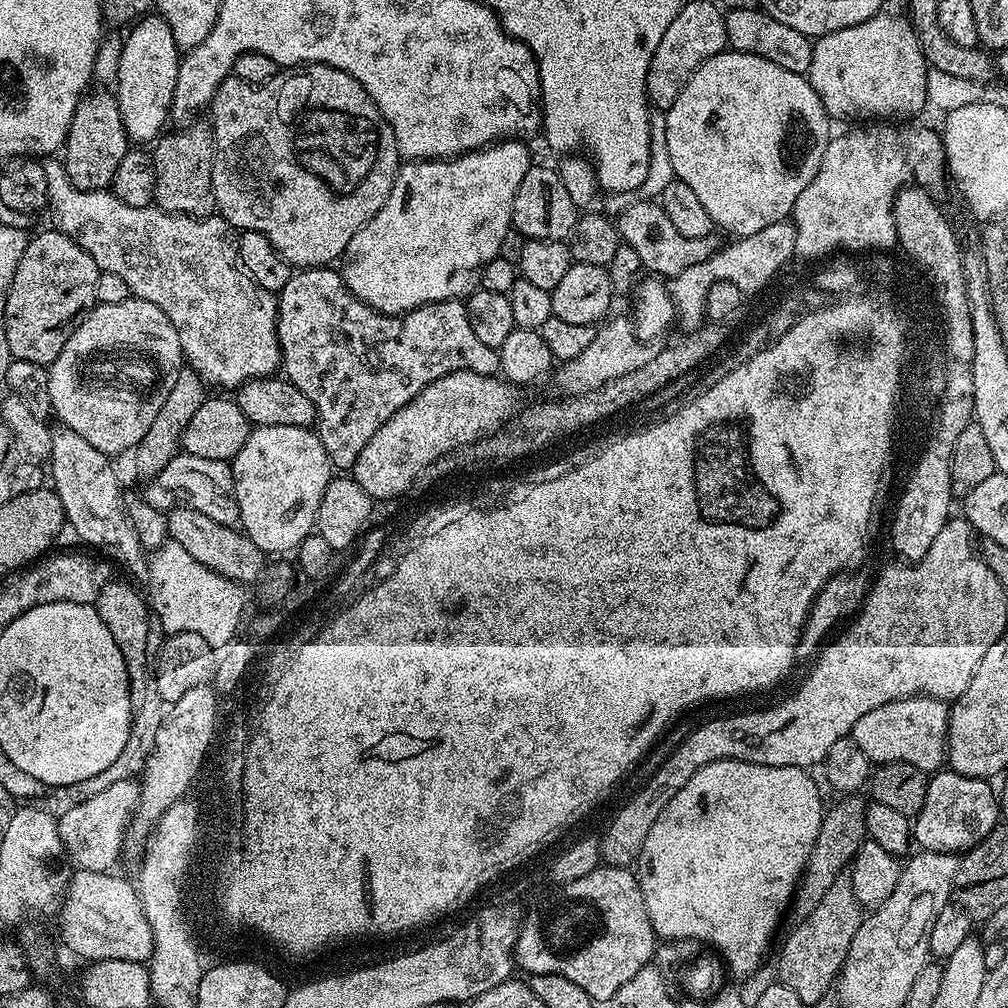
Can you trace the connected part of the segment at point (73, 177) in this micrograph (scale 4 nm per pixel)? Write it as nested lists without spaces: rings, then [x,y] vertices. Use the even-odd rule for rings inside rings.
[[[100,90],[97,96],[88,94],[80,101],[74,118],[68,127],[68,136],[62,145],[62,163],[70,182],[80,192],[102,192],[113,183],[115,171],[122,163],[122,158],[130,149],[130,141],[126,130],[122,126],[122,114],[115,95],[108,90]]]

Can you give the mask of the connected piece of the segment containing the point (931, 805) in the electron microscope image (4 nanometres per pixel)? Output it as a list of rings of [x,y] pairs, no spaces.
[[[940,770],[929,779],[926,802],[914,817],[914,840],[930,852],[963,854],[983,840],[998,826],[1001,819],[997,793],[987,779],[963,776],[951,770]]]

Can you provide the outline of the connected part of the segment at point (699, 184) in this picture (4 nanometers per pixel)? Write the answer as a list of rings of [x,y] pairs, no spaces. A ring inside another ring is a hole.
[[[731,50],[711,56],[692,75],[674,106],[667,109],[664,121],[675,179],[694,190],[717,229],[725,228],[736,238],[758,234],[758,230],[791,217],[798,194],[806,190],[820,169],[830,139],[830,117],[804,76],[782,70],[766,58]]]

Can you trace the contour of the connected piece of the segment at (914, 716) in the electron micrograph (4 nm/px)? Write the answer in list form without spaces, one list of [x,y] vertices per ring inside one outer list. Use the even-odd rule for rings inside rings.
[[[911,696],[878,706],[878,710],[870,710],[870,714],[858,718],[850,735],[858,746],[862,746],[862,754],[877,765],[906,762],[932,774],[946,760],[949,711],[945,701],[936,700],[933,696]]]

